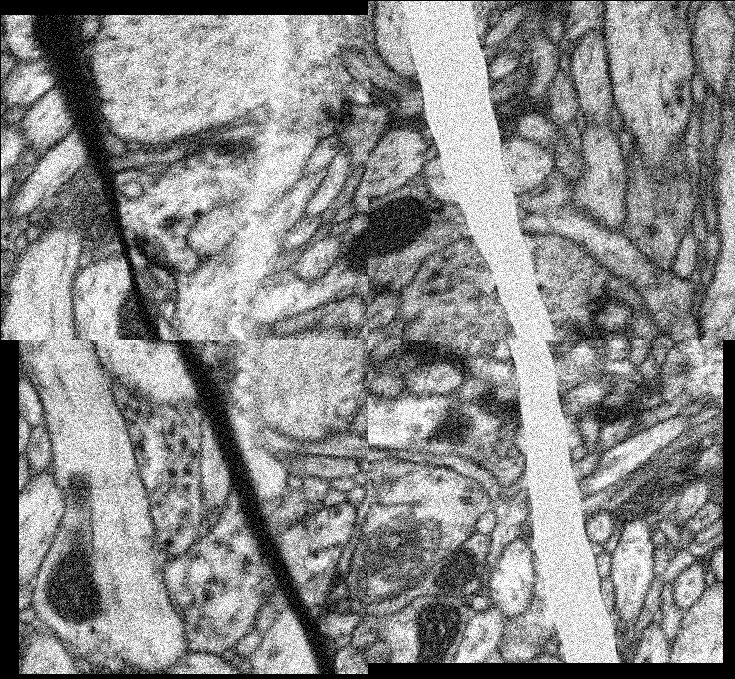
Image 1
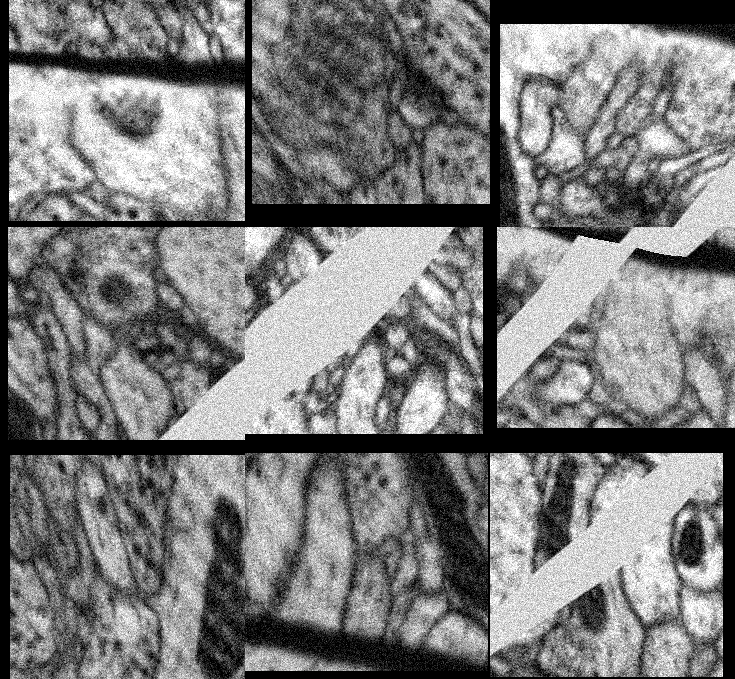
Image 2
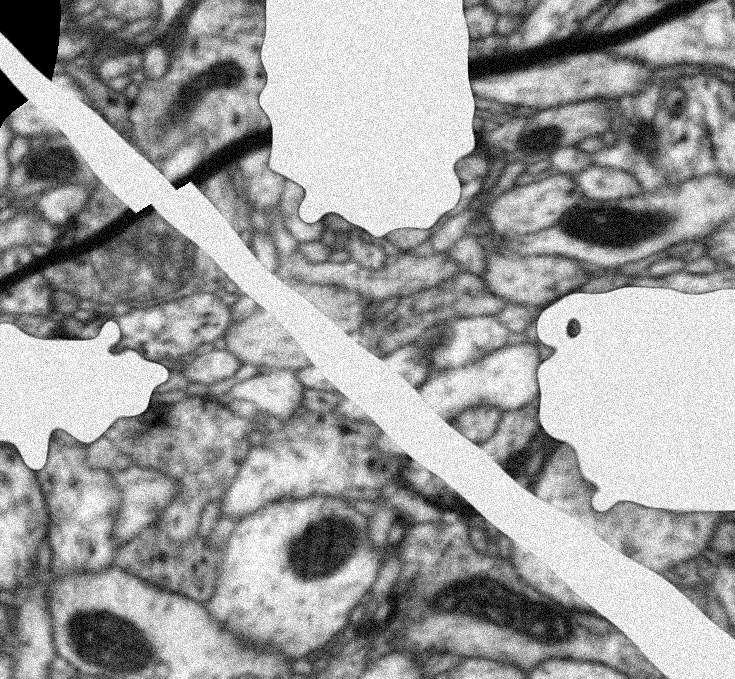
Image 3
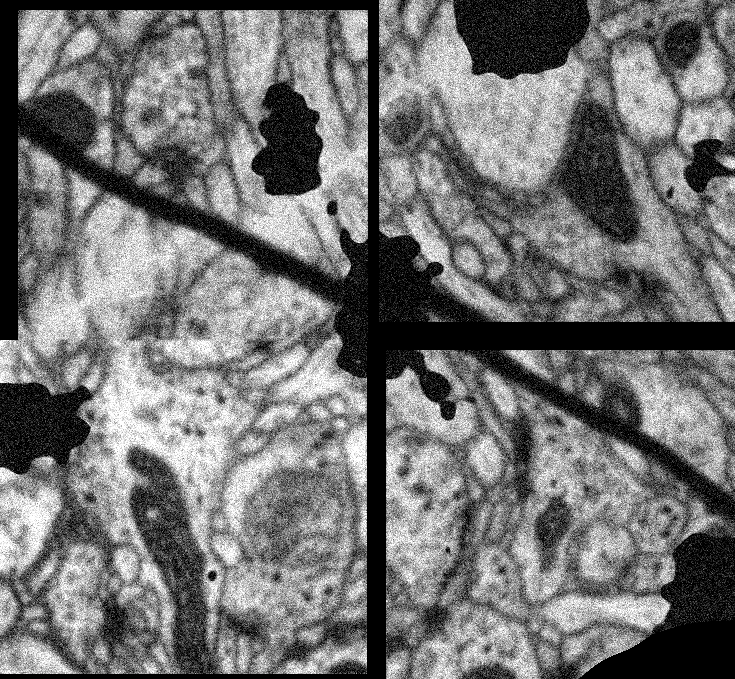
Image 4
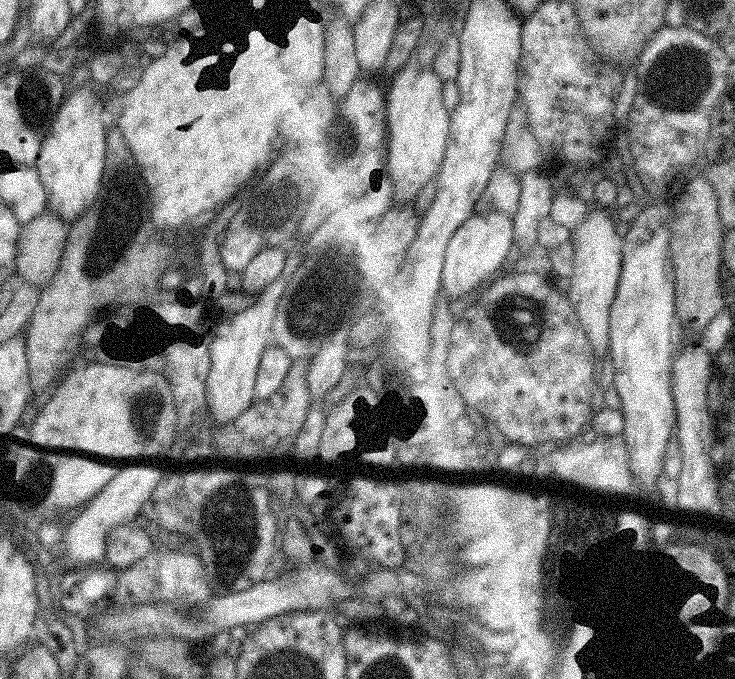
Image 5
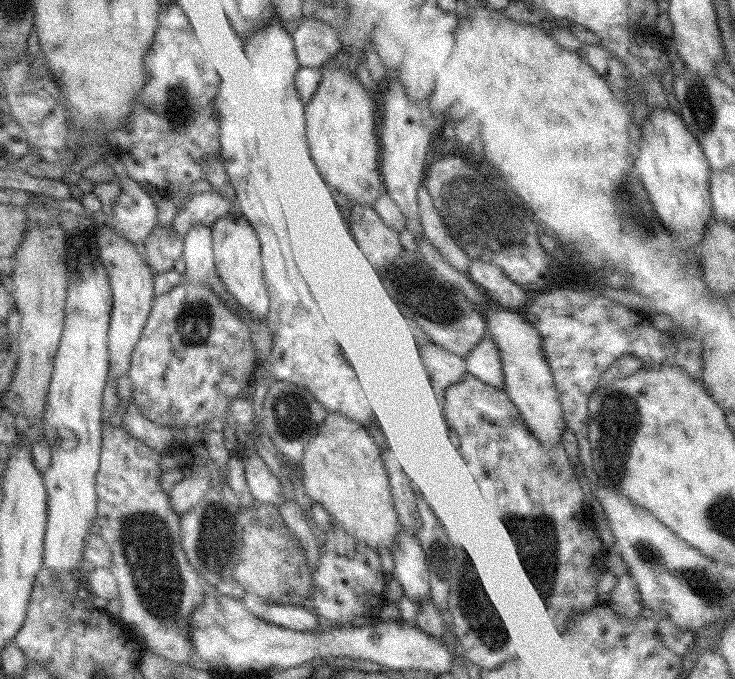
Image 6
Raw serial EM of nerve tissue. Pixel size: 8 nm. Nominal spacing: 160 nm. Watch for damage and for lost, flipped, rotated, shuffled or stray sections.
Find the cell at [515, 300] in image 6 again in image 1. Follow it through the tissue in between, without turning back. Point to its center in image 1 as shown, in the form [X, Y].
[210, 234]

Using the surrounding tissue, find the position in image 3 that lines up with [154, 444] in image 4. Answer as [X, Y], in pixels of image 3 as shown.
[257, 118]

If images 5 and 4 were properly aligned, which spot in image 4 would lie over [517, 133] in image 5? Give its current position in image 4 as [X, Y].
[229, 157]

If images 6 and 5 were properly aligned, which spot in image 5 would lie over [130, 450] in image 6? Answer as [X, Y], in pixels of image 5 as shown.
[588, 470]

